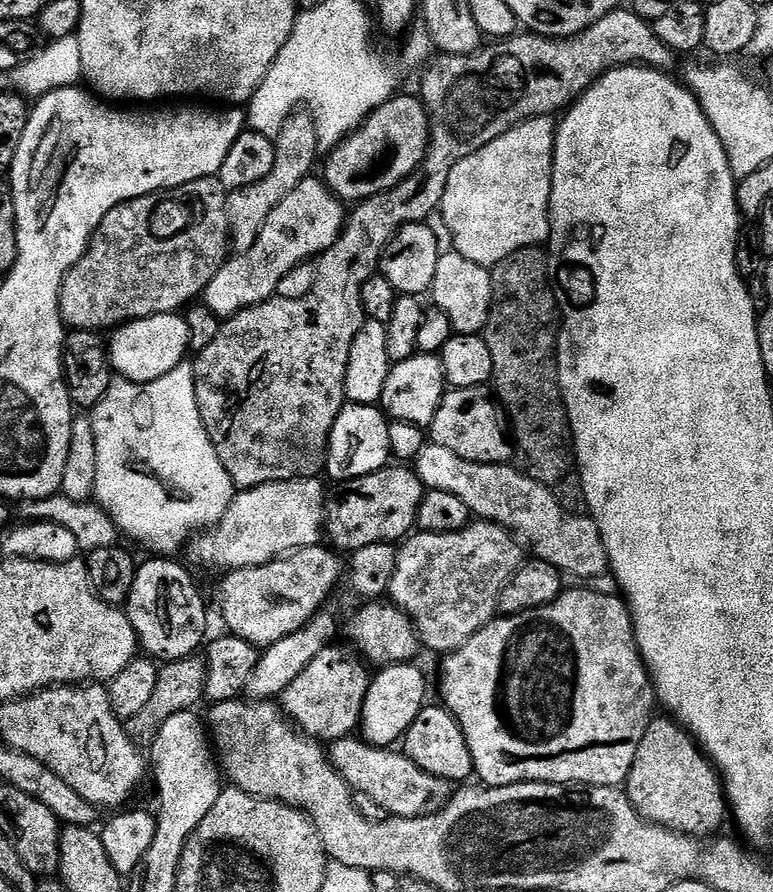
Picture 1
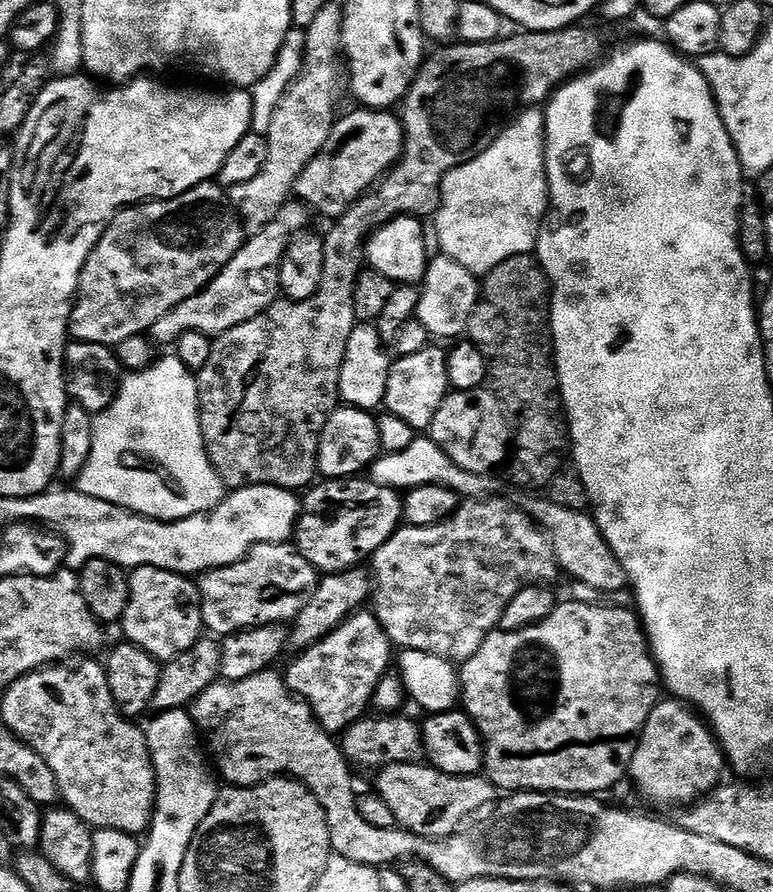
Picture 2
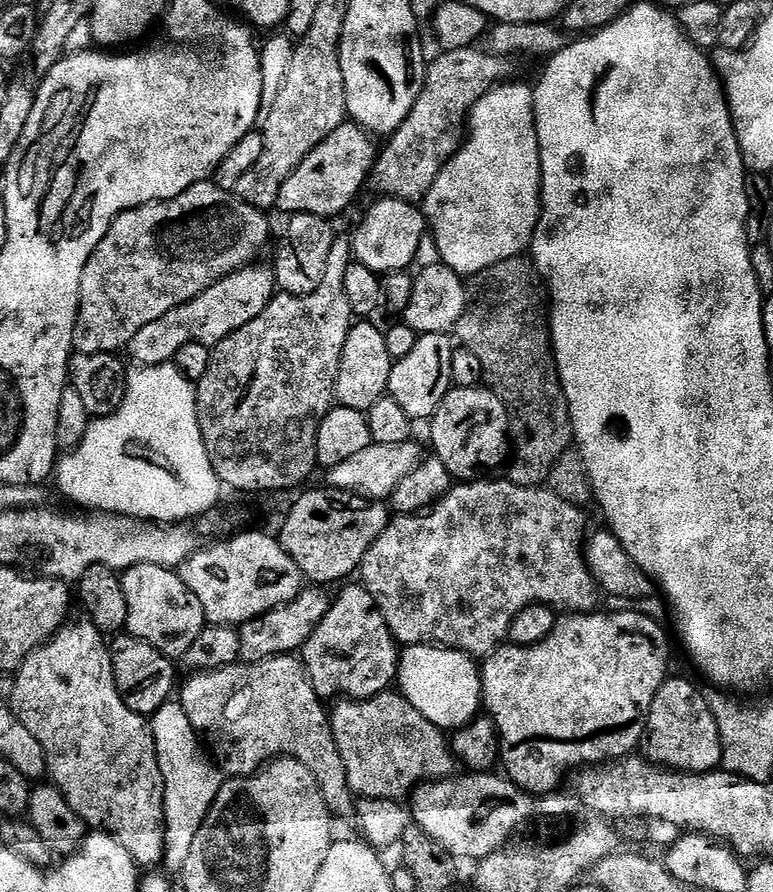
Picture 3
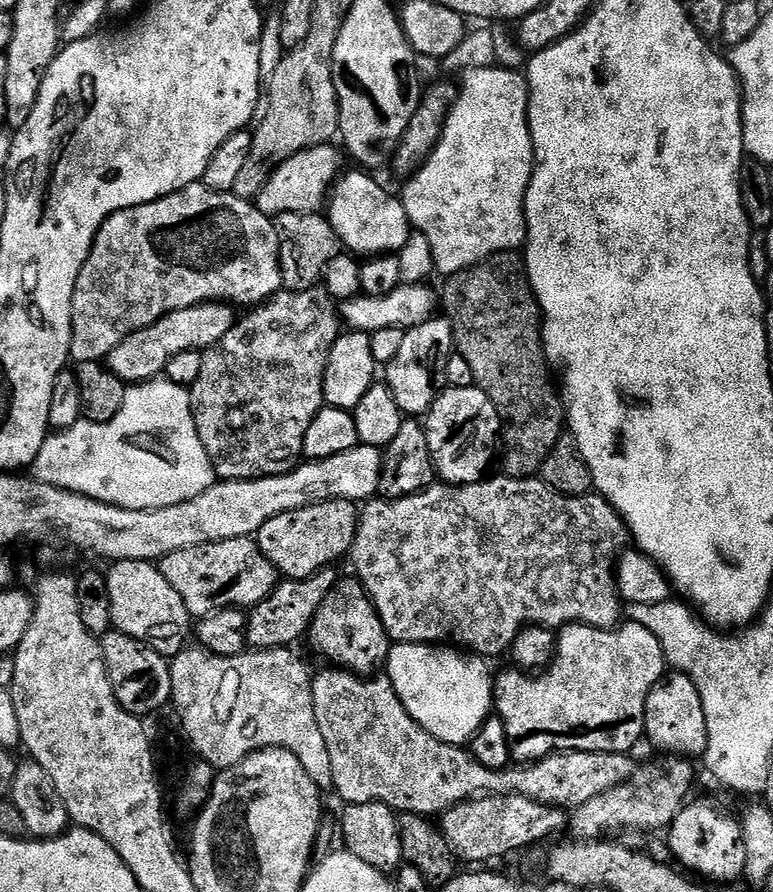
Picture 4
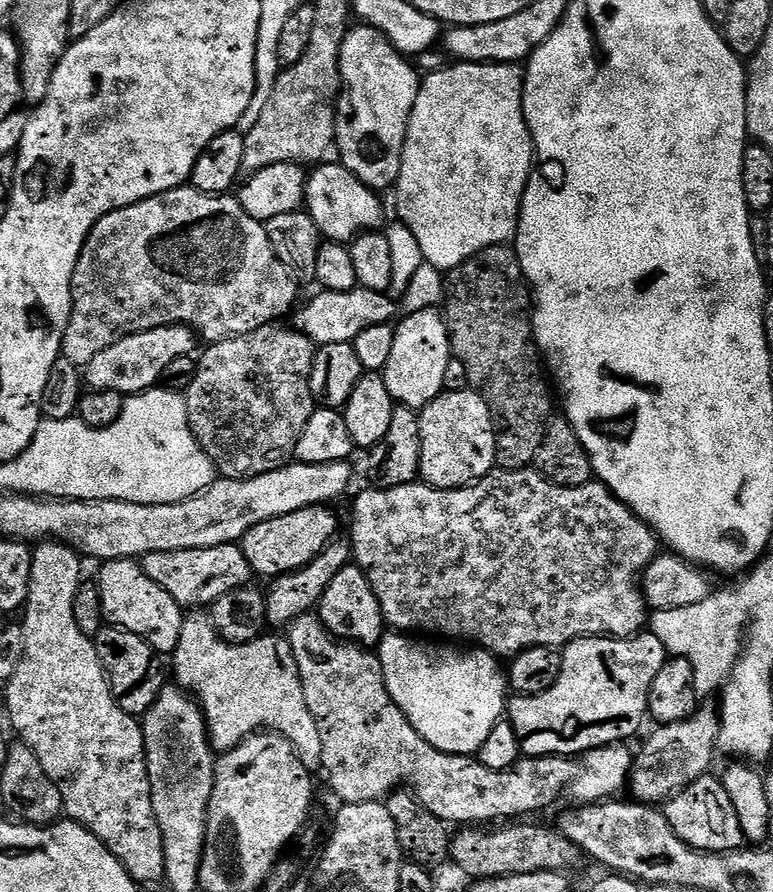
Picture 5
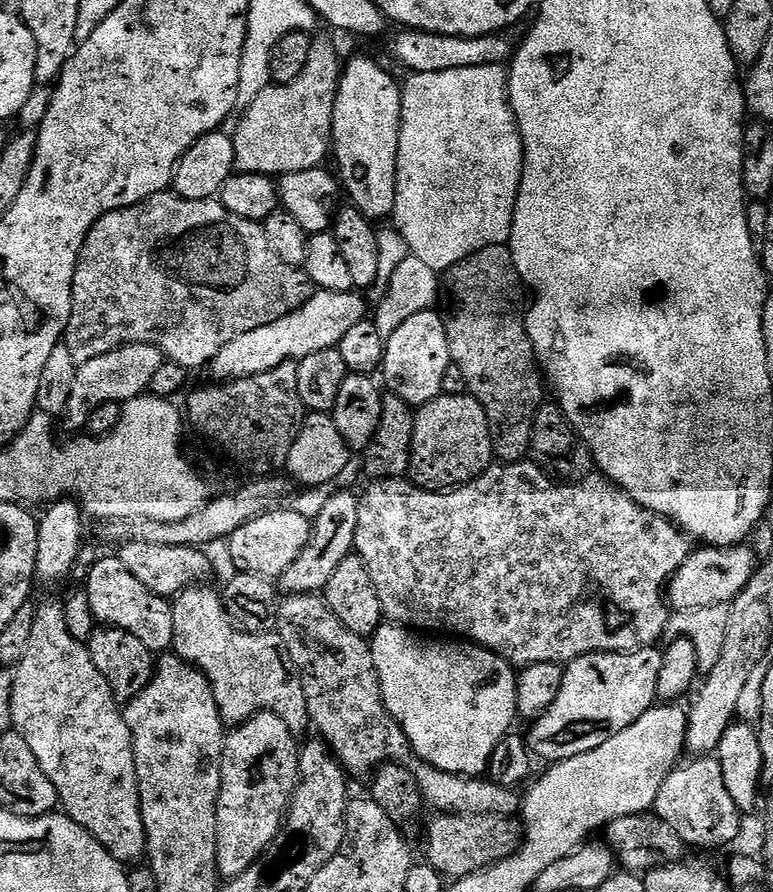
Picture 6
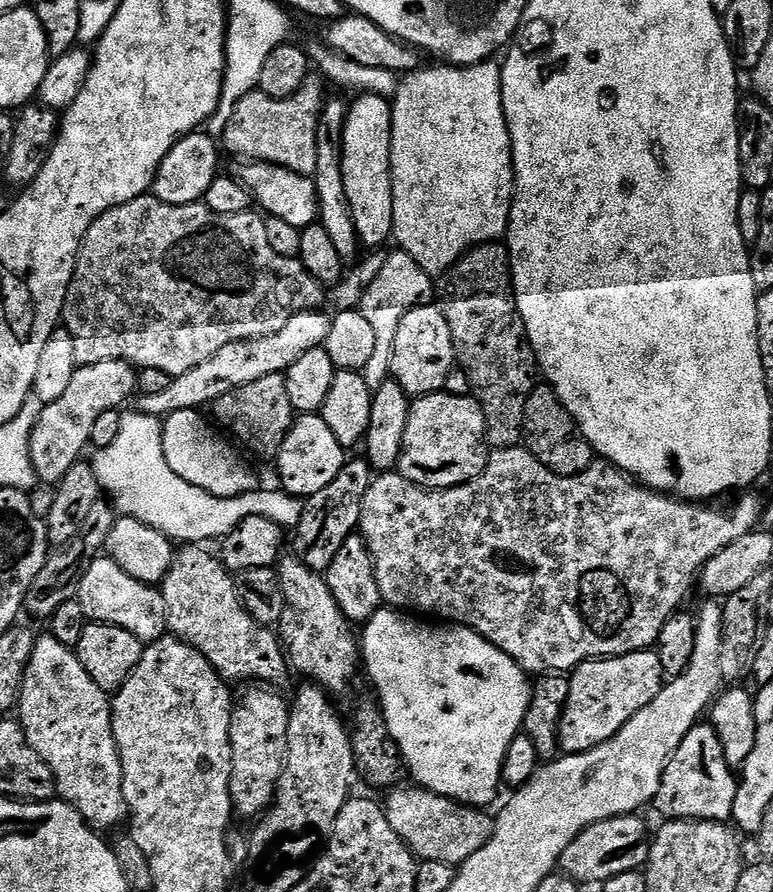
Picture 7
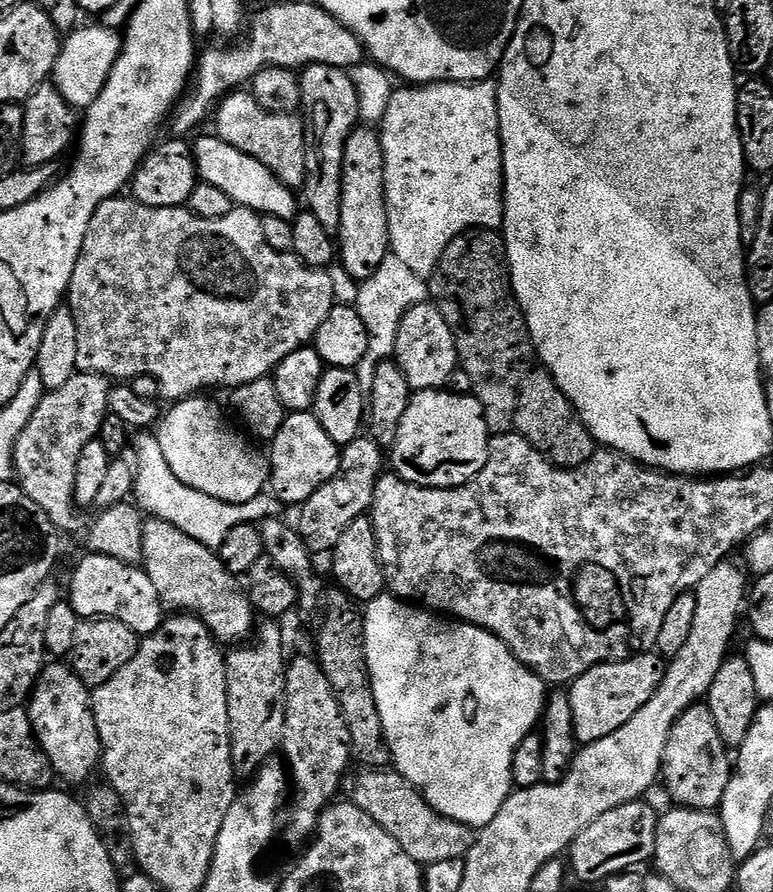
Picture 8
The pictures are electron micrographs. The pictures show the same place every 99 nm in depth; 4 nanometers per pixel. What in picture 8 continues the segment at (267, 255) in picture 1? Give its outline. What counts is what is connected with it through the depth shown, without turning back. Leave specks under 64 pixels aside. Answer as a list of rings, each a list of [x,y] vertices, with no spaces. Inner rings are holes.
[[[77,371],[66,386],[53,392],[45,391],[38,402],[38,410],[26,422],[26,430],[14,446],[12,466],[21,490],[51,518],[56,527],[67,530],[76,520],[78,505],[74,498],[76,463],[86,450],[86,442],[97,439],[104,419],[110,414],[108,399],[113,390],[109,377],[93,372]]]

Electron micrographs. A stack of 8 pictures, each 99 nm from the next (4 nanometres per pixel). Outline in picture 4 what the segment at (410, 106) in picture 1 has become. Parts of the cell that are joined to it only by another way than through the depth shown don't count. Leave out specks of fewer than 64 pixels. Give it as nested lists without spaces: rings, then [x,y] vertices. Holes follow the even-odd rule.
[[[329,142],[314,146],[310,150],[302,150],[294,154],[294,158],[286,158],[286,162],[274,169],[256,195],[254,203],[257,210],[273,218],[282,214],[320,212],[325,207],[333,184],[341,175],[340,156],[342,157],[341,149],[335,143]]]

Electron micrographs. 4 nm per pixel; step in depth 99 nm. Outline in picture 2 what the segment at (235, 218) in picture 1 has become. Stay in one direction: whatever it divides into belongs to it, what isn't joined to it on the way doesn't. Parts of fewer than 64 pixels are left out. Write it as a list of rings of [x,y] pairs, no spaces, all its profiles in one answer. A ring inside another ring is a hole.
[[[336,2],[322,6],[318,18],[310,22],[302,40],[300,73],[282,94],[274,110],[274,118],[270,118],[266,125],[270,146],[266,162],[251,182],[242,182],[242,186],[227,189],[228,199],[232,201],[249,233],[258,233],[274,222],[274,214],[278,214],[278,210],[282,210],[282,206],[293,199],[302,170],[310,166],[310,162],[323,150],[330,138],[330,130],[338,119],[336,87],[340,84],[340,76],[342,80],[343,25],[344,9]]]

